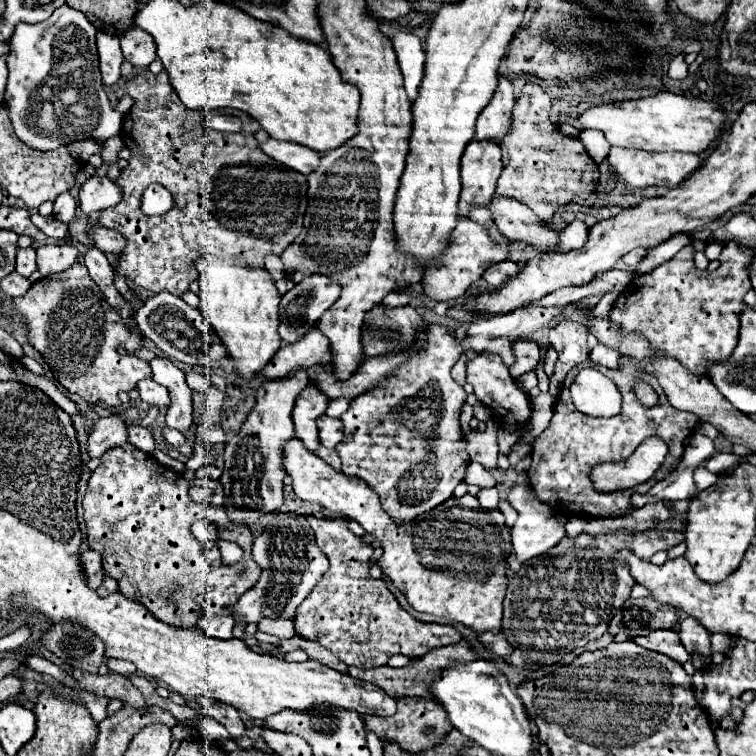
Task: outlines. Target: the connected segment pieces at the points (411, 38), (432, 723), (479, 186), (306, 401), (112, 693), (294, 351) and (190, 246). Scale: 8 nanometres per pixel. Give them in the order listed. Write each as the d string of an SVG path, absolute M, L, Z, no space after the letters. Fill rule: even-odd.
M382 21L380 29L382 29L382 33L386 33L390 37L392 45L394 45L394 51L398 55L398 65L404 75L406 95L410 101L414 101L418 95L420 81L424 77L424 63L426 63L422 39L414 33L400 31L392 23L386 23L386 21Z
M400 697L398 711L392 717L384 719L376 715L368 715L364 717L364 723L366 723L366 729L374 731L382 741L396 741L406 751L430 749L436 743L440 743L440 739L448 731L452 731L452 723L448 723L448 713L444 711L444 707L440 707L432 699L422 699L422 697Z
M470 141L462 155L460 217L468 217L470 205L486 205L502 173L500 145L492 141Z
M308 385L296 399L294 411L292 411L292 419L294 419L294 429L296 429L296 437L304 443L304 447L308 447L308 451L316 453L320 447L320 439L318 439L318 427L316 427L316 419L318 415L322 415L328 407L328 399L324 395L320 395L320 391L316 391L316 387Z
M74 669L70 671L72 677L76 677L80 681L80 685L88 691L94 691L98 695L106 695L106 697L118 697L122 699L124 703L128 705L134 705L138 709L142 709L146 703L144 703L144 697L142 693L138 691L138 687L126 677L126 675L120 675L120 673L108 673L108 675L92 675L92 673L84 673L80 669Z
M312 327L304 339L280 347L280 351L272 357L272 361L262 369L262 373L270 379L288 377L298 367L310 367L316 363L328 365L332 361L332 347L326 335L320 335L318 327Z
M140 71L124 87L116 91L118 99L122 95L134 99L132 109L126 113L120 137L124 145L132 151L128 167L122 171L116 183L124 191L124 199L100 215L100 225L120 231L128 245L118 257L120 267L116 273L130 279L134 285L150 289L152 293L168 291L172 295L182 295L188 291L190 283L196 281L196 259L200 255L212 255L220 259L242 259L252 267L264 267L266 255L282 255L282 251L300 235L302 219L308 207L308 179L276 163L276 159L260 151L260 143L254 137L254 131L260 129L260 123L250 115L240 115L244 121L240 133L220 133L206 129L206 115L202 111L192 111L184 107L174 87L170 85L168 73L160 71L152 75L150 71ZM150 183L164 185L172 197L174 207L166 215L146 217L140 211L142 193Z

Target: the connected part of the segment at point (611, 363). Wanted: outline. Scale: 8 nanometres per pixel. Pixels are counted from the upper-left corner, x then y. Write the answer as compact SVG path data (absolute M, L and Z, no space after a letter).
M598 343L592 351L590 351L590 361L594 365L604 365L604 367L610 367L610 369L616 369L618 367L618 357L616 351L612 351L612 347L604 347L602 343Z

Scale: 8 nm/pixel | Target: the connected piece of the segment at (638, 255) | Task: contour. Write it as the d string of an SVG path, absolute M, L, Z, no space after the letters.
M640 247L640 249L634 249L634 251L630 251L628 255L624 255L624 263L626 265L630 265L632 269L636 269L636 265L644 259L644 255L648 253L648 249L646 247Z

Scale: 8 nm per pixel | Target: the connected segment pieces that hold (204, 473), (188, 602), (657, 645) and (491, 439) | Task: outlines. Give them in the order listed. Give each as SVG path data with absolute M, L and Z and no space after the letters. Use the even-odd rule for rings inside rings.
M214 463L204 465L202 469L198 469L198 471L196 471L196 477L200 477L200 479L212 479L212 481L218 481L218 479L220 479L220 475L222 475L222 471L220 471Z
M126 443L124 447L110 449L102 455L100 467L92 473L88 483L88 493L82 501L84 519L88 527L88 543L92 549L100 551L104 557L104 573L114 577L120 583L120 591L126 597L134 597L140 601L148 611L152 611L160 621L172 623L176 627L194 627L198 625L202 615L232 615L234 605L238 603L240 595L246 593L260 577L260 567L252 559L252 541L254 535L248 525L226 521L226 525L216 523L218 537L236 541L244 551L244 561L236 565L224 565L220 559L220 551L214 545L206 545L198 541L192 533L192 523L198 519L228 519L228 509L224 505L196 505L188 497L188 489L194 485L202 485L202 481L184 479L182 473L172 471L170 467L160 465L152 455L136 449L134 445ZM130 585L138 589L138 593L130 593Z
M674 629L672 631L650 631L646 637L636 637L632 641L642 645L644 649L668 655L670 659L674 659L678 663L686 663L690 659L688 651L680 643L680 637L678 637L678 633Z
M490 427L486 431L474 429L466 433L466 447L470 461L478 461L486 469L496 467L498 463L498 443L496 443L496 427Z

